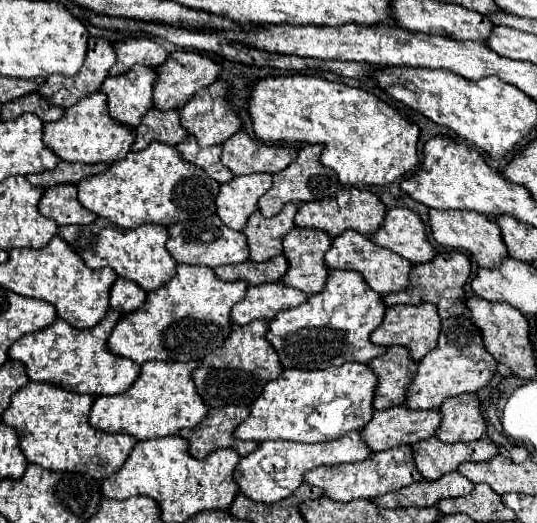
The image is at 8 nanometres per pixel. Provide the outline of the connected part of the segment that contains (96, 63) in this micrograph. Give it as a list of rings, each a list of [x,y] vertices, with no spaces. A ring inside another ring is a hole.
[[[91,38],[87,58],[75,76],[49,76],[39,88],[39,94],[55,106],[69,108],[81,98],[97,92],[109,74],[109,68],[117,62],[115,48],[105,38]]]

